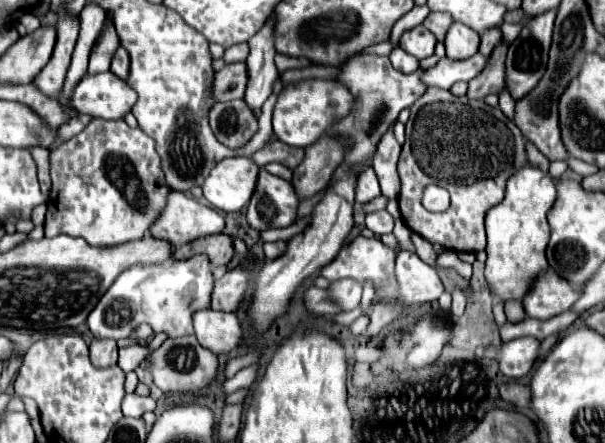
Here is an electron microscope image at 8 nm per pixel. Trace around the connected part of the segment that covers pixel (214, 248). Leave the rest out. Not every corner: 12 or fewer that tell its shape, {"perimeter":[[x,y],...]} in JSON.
{"perimeter":[[225,233],[197,239],[173,249],[171,257],[207,255],[223,267],[233,257],[231,237]]}

